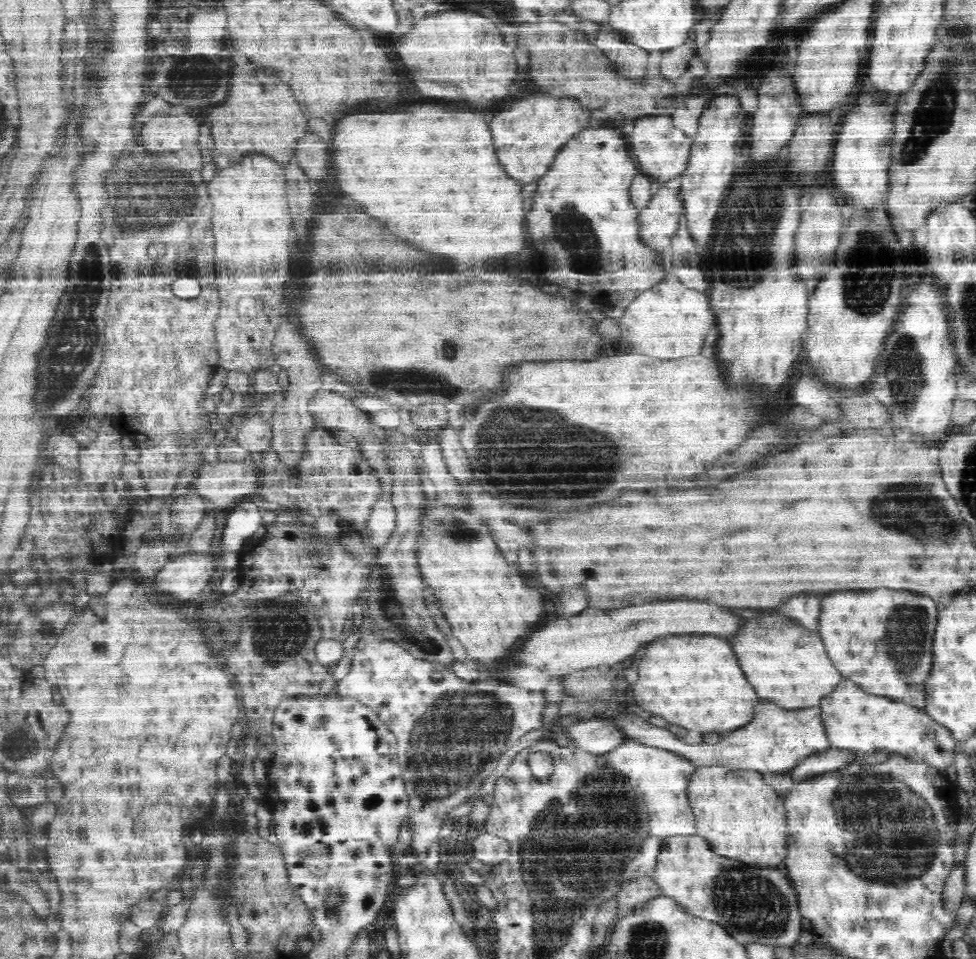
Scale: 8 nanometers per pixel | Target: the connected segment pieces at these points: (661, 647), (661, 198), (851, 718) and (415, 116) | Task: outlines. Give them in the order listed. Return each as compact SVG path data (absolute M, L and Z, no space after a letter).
M676 634L662 640L656 640L646 648L644 658L640 660L640 678L634 684L634 698L638 700L640 708L650 710L672 724L691 729L694 735L698 732L725 733L738 729L754 716L754 706L758 704L758 696L754 686L748 684L736 654L728 640L714 636L714 634Z
M654 178L656 193L640 210L640 236L665 252L665 262L672 262L671 240L684 221L684 201L680 188L668 188L668 180Z
M842 680L842 684L828 698L822 700L825 732L831 747L848 748L860 754L886 750L888 754L902 754L904 758L917 763L926 763L940 771L940 775L955 785L959 782L957 765L954 760L958 742L950 731L936 722L924 708L915 704L898 702L889 696L880 696L864 689L854 681Z
M418 104L412 106L404 112L360 112L352 114L336 124L336 138L334 138L334 164L338 168L338 182L344 194L348 194L354 200L360 200L366 206L366 212L370 216L376 216L380 220L386 220L388 226L392 226L394 234L408 236L416 246L438 252L438 255L448 256L460 265L473 265L475 261L480 262L486 258L496 258L504 254L514 254L524 250L530 244L530 238L537 239L526 224L526 210L524 210L524 194L520 188L524 188L522 182L514 180L508 176L506 168L500 164L496 146L492 140L492 130L486 122L486 116L482 112L474 110L458 110L458 108L448 108L448 106L436 106L436 104Z

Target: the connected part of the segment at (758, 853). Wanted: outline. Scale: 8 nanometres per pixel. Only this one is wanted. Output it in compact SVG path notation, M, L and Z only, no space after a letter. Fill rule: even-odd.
M710 764L696 768L688 776L688 802L696 814L697 834L711 847L728 858L776 866L786 858L786 848L780 848L782 834L788 832L787 810L783 799L772 785L764 782L762 772L751 768L731 768Z

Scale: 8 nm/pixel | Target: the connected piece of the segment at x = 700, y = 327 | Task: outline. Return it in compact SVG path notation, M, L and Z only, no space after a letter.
M668 274L662 282L641 292L623 309L620 316L619 334L634 344L640 354L656 356L660 360L684 358L702 352L708 332L717 325L710 295L686 288L674 274Z

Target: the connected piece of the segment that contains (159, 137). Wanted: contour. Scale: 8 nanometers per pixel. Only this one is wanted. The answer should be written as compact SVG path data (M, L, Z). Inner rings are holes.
M156 114L142 128L142 140L148 152L158 155L171 155L182 148L202 149L200 124L194 116L170 116Z

